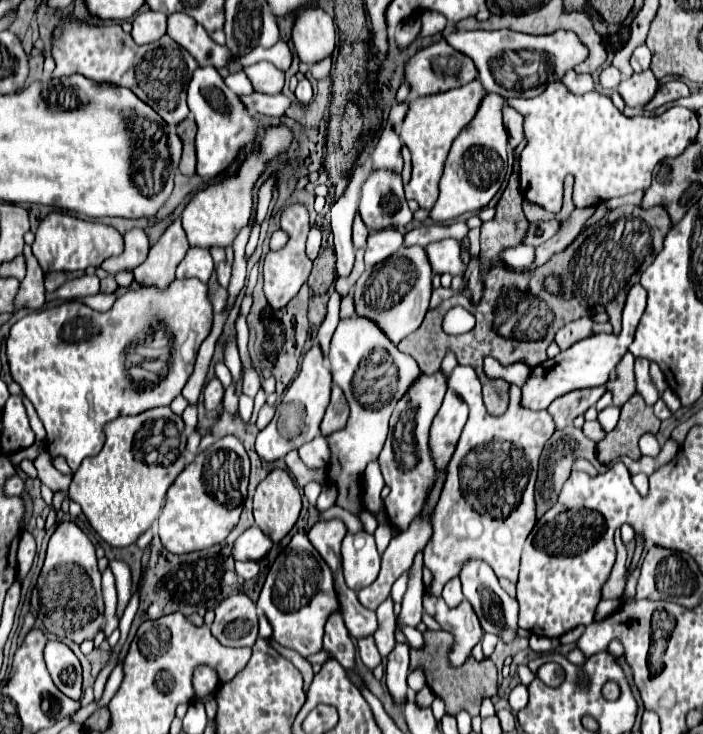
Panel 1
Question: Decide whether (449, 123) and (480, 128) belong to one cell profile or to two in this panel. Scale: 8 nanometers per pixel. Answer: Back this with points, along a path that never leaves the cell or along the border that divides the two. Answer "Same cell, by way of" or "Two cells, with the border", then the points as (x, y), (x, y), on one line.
Two cells, with the border (450, 151), (453, 141), (459, 136), (459, 133), (462, 133), (463, 129), (466, 129), (467, 125), (474, 121), (475, 115), (477, 115), (483, 101)

